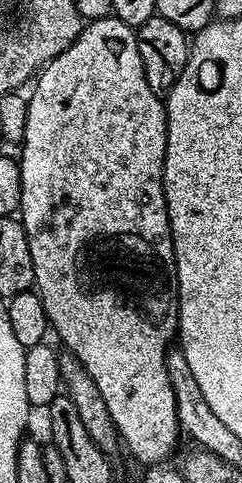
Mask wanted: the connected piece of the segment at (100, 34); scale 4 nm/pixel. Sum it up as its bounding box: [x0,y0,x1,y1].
[18,17,182,465]

